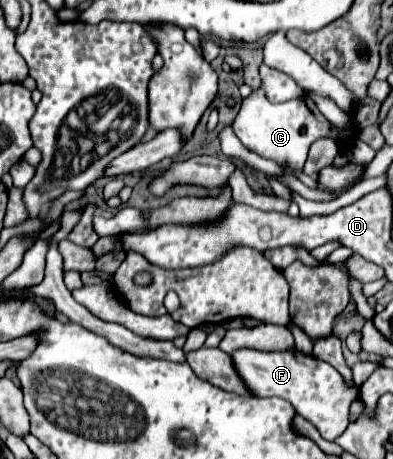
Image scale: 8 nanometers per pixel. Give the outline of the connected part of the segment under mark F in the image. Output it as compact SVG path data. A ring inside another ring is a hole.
M236 350L232 354L240 378L246 382L252 394L258 398L278 396L288 400L296 412L310 420L322 438L336 440L348 426L348 408L358 398L360 390L356 384L344 380L344 376L332 368L328 362L322 362L312 356L304 356L298 350L288 352L260 352L260 350Z

